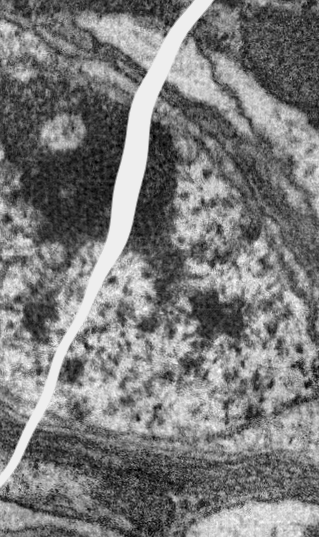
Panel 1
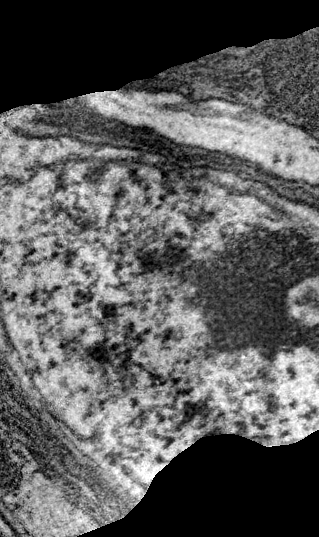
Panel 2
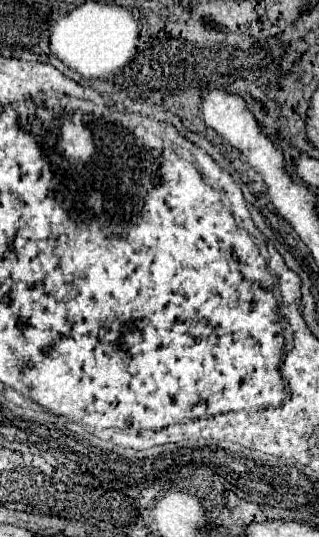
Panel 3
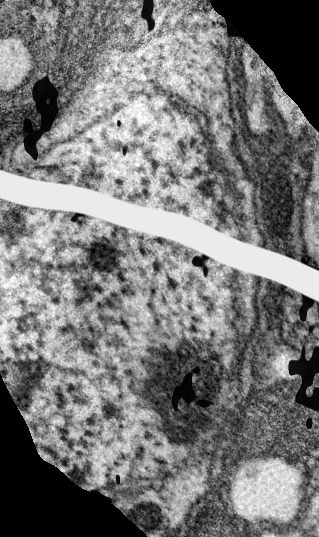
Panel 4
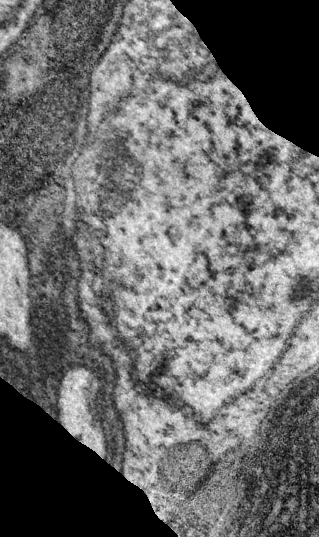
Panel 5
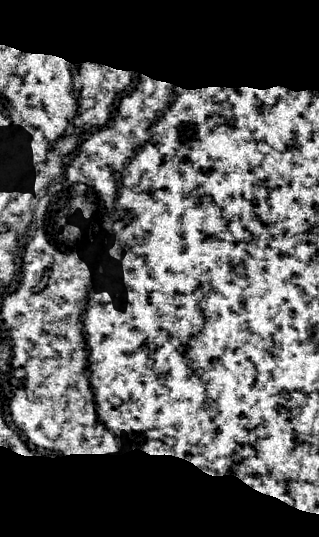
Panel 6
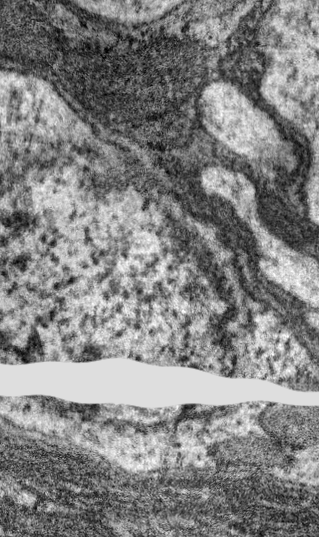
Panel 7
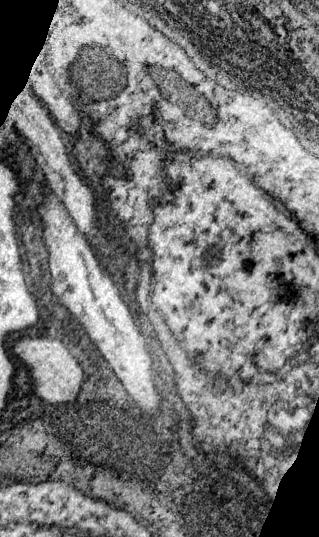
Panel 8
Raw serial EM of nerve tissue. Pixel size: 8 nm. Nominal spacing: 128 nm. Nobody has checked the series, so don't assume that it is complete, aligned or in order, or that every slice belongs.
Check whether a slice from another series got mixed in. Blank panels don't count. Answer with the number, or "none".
6

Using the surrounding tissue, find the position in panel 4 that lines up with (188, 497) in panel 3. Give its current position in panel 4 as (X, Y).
(25, 75)

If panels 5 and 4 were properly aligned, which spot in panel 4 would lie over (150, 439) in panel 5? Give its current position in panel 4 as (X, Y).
(196, 83)

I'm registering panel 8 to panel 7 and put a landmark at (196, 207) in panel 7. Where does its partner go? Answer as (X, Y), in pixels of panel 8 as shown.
(108, 294)

